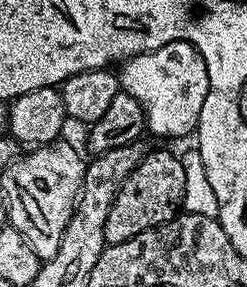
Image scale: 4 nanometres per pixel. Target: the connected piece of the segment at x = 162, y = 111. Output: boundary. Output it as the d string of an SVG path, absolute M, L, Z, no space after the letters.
M172 41L150 53L140 53L128 58L119 69L120 88L130 93L145 108L145 123L148 132L157 137L185 137L197 128L197 120L203 111L203 99L207 99L209 80L207 79L207 63L203 63L203 55L190 41Z

